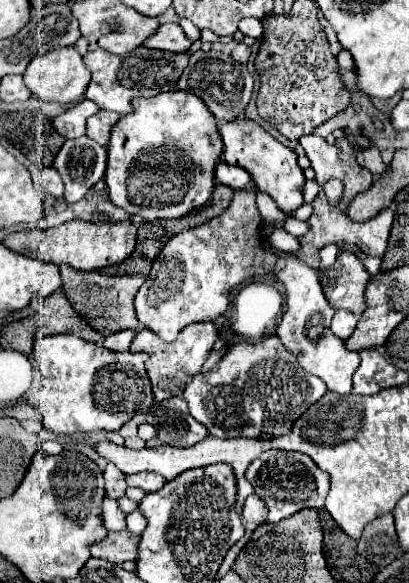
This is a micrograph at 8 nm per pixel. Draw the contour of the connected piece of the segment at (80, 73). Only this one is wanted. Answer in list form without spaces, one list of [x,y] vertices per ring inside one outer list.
[[[65,46],[57,48],[51,52],[41,52],[37,54],[31,64],[27,66],[23,80],[27,88],[41,100],[41,102],[59,102],[59,104],[69,104],[75,102],[87,88],[91,80],[89,68],[83,64],[81,54],[75,50],[75,46]]]

